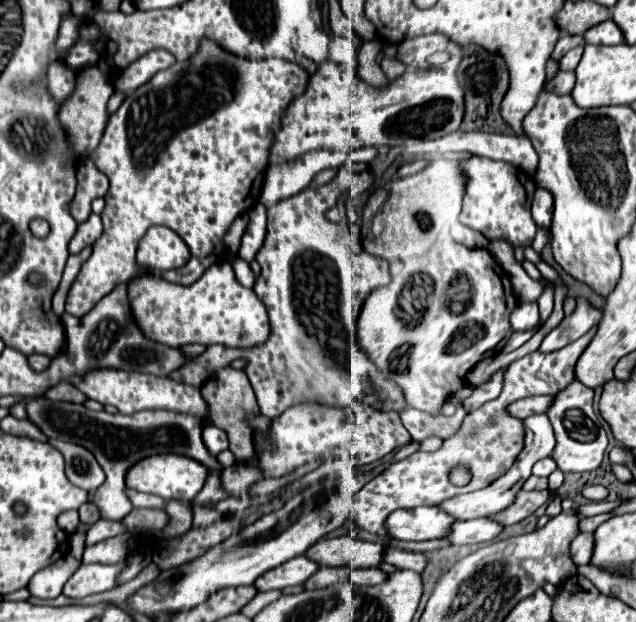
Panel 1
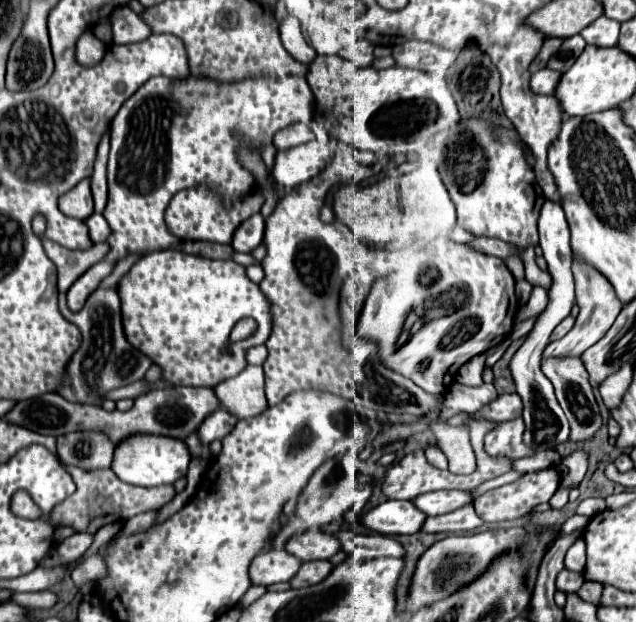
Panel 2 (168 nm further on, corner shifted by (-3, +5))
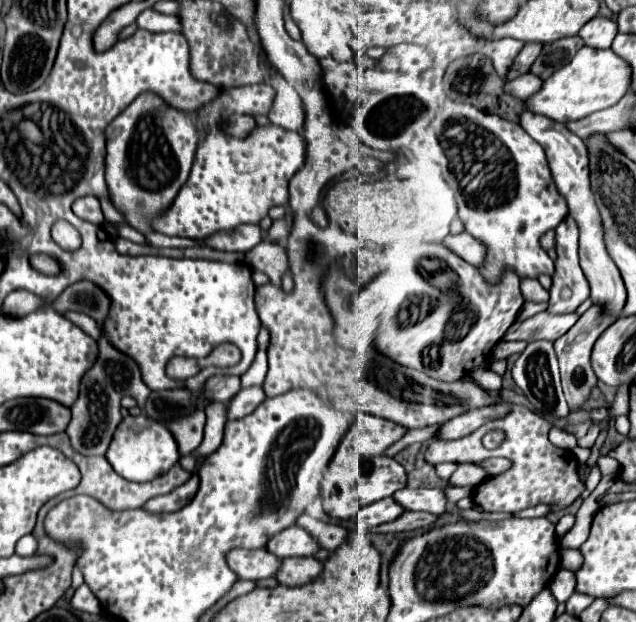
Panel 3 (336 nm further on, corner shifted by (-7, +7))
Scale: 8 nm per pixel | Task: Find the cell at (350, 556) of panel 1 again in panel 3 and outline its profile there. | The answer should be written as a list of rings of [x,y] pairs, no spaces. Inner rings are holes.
[[[292,525],[292,527],[284,529],[282,533],[278,533],[272,541],[268,541],[266,549],[270,553],[276,553],[282,559],[286,559],[286,557],[312,557],[320,549],[320,543],[306,529]]]

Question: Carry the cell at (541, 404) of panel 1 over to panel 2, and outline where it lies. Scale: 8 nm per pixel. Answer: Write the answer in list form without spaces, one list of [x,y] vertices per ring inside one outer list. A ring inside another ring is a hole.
[[[512,393],[512,395],[500,395],[492,403],[470,415],[470,419],[488,419],[492,423],[502,423],[516,419],[520,415],[522,415],[522,401],[516,393]]]

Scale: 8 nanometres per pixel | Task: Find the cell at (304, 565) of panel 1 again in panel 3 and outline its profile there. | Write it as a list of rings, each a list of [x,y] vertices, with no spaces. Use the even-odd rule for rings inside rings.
[[[234,549],[228,553],[228,565],[234,569],[234,573],[240,579],[250,579],[250,581],[260,581],[268,577],[276,577],[280,569],[280,557],[274,553],[268,553],[266,549]]]

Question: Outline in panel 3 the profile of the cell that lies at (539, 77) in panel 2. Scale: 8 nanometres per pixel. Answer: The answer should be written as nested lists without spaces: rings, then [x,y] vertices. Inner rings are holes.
[[[526,73],[526,75],[520,75],[520,77],[512,79],[512,81],[506,81],[504,91],[524,101],[526,97],[536,95],[536,93],[542,89],[542,83],[544,83],[544,81],[542,81],[540,77],[534,77],[532,73]]]

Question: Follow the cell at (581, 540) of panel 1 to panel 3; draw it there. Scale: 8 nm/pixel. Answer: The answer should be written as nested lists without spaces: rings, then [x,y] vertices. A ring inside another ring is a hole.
[[[560,549],[560,565],[570,569],[570,571],[578,571],[584,563],[584,557],[580,553],[580,549]]]

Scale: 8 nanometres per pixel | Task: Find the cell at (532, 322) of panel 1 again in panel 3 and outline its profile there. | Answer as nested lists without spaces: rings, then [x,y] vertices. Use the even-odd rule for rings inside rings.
[[[544,311],[544,313],[538,313],[538,315],[522,321],[522,323],[514,323],[512,333],[522,341],[536,341],[536,339],[556,341],[578,321],[578,317],[580,317],[578,313],[548,315]]]

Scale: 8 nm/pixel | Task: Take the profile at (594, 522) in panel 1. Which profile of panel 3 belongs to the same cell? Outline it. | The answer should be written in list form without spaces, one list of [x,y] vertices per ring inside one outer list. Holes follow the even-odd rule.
[[[564,515],[558,523],[556,523],[556,537],[562,539],[574,525],[574,515]]]

